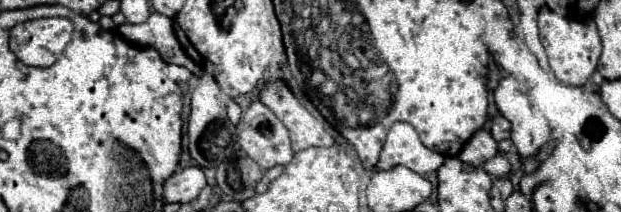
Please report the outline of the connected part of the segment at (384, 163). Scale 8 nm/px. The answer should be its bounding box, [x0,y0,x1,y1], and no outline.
[377,123,445,175]

